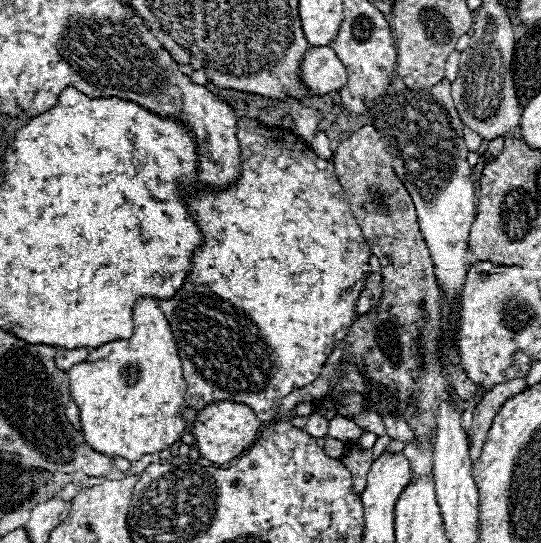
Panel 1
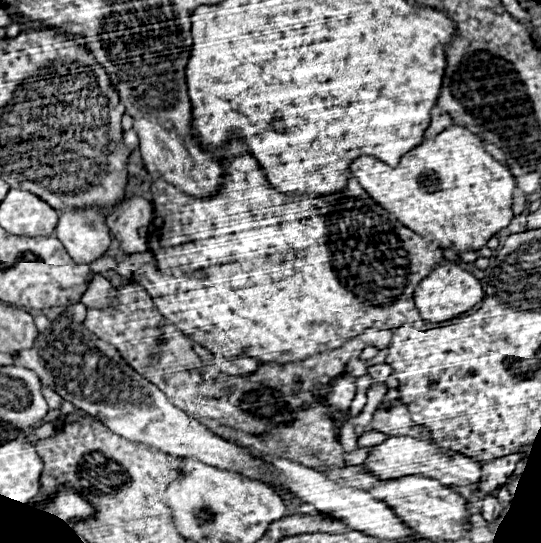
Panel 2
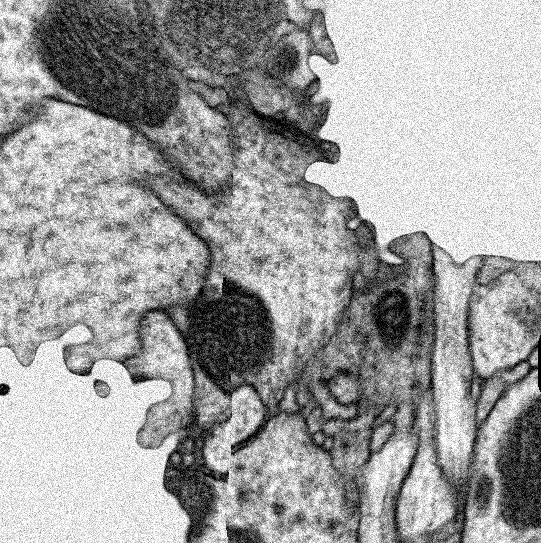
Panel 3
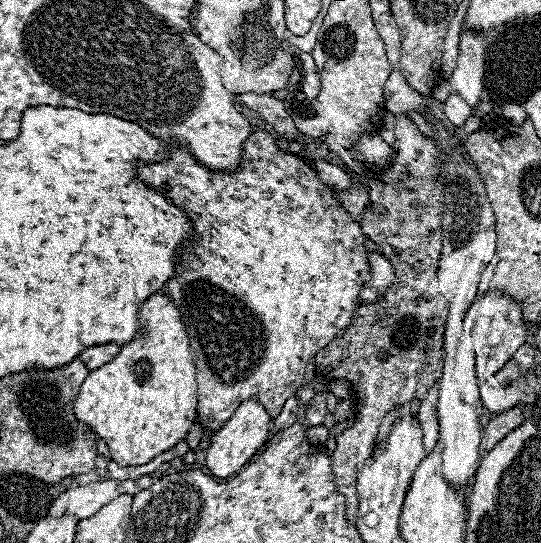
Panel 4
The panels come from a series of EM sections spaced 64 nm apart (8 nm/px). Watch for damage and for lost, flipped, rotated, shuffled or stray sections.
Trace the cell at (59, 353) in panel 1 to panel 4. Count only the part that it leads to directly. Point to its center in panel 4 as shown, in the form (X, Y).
(94, 358)

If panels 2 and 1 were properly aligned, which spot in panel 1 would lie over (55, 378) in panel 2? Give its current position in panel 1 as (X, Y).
(448, 129)

